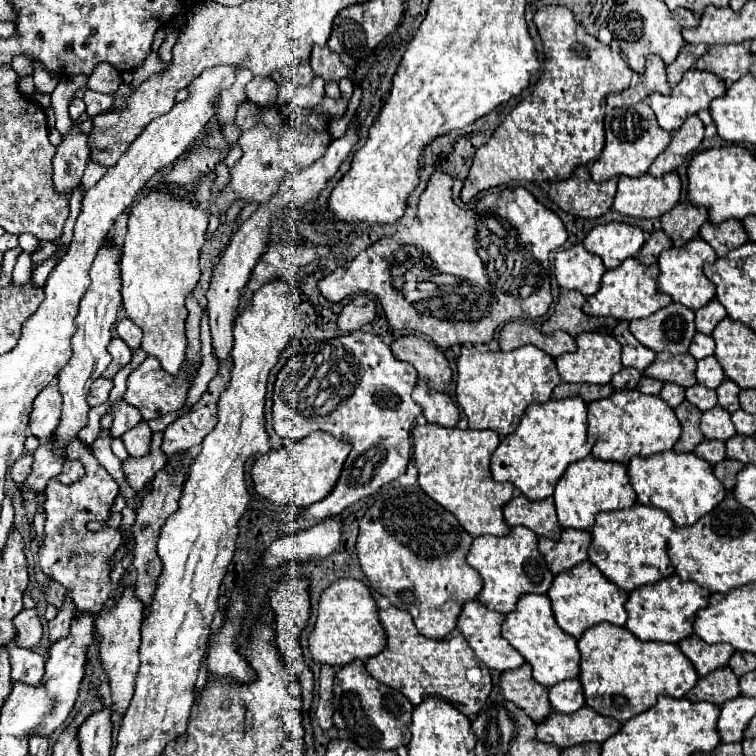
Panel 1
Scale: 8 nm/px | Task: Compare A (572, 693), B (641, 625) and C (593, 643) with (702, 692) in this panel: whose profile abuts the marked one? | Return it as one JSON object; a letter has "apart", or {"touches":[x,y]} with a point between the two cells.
{"A":"apart","B":"apart","C":{"touches":[692,687]}}

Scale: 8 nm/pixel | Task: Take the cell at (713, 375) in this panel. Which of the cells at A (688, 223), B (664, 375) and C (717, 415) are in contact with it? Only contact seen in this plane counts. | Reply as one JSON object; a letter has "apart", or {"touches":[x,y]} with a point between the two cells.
{"A":"apart","B":{"touches":[695,373]},"C":"apart"}

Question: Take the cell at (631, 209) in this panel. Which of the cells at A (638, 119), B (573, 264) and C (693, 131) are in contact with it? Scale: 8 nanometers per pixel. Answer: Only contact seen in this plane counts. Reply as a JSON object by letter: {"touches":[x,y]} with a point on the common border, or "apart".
{"A":{"touches":[632,176]},"B":"apart","C":{"touches":[662,175]}}

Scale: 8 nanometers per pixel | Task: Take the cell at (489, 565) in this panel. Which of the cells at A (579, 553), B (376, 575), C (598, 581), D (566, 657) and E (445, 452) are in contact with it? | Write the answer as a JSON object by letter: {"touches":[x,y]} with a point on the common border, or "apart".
{"A":{"touches":[544,558]},"B":{"touches":[474,569]},"C":{"touches":[551,584]},"D":{"touches":[522,595]},"E":{"touches":[493,534]}}

